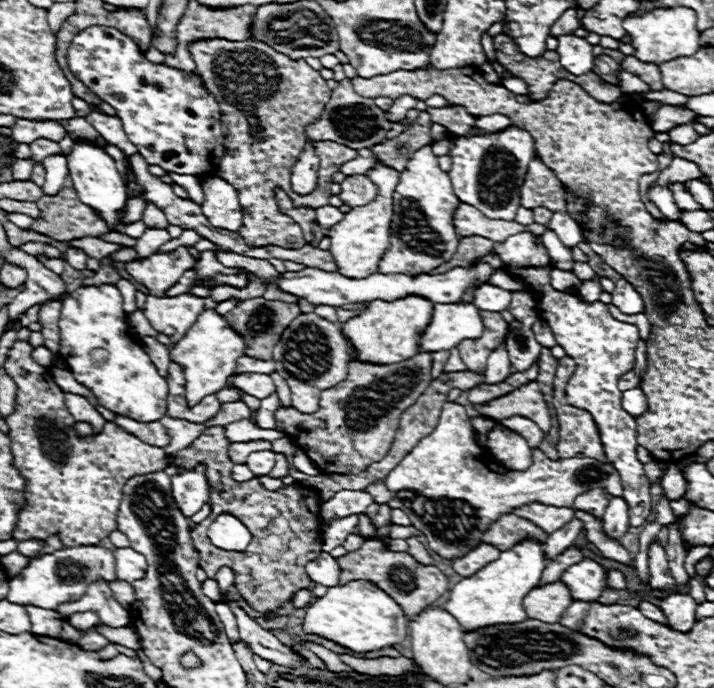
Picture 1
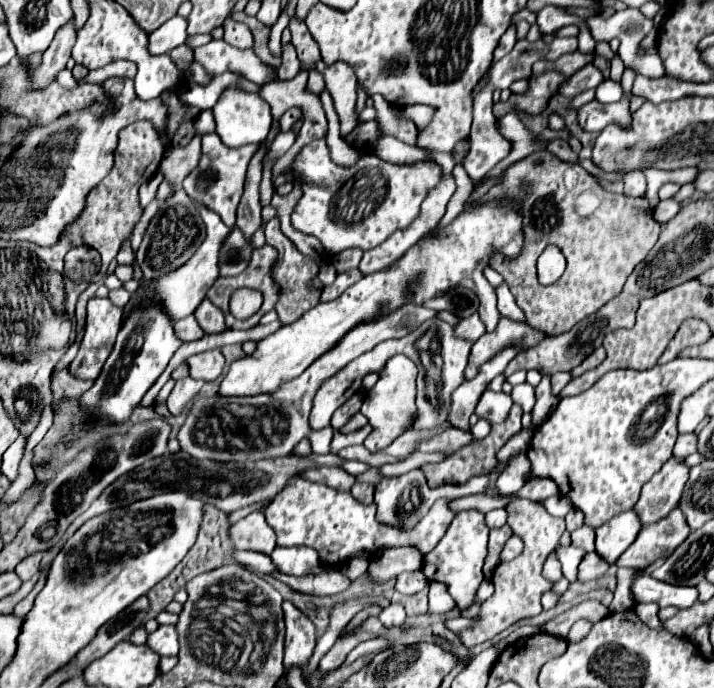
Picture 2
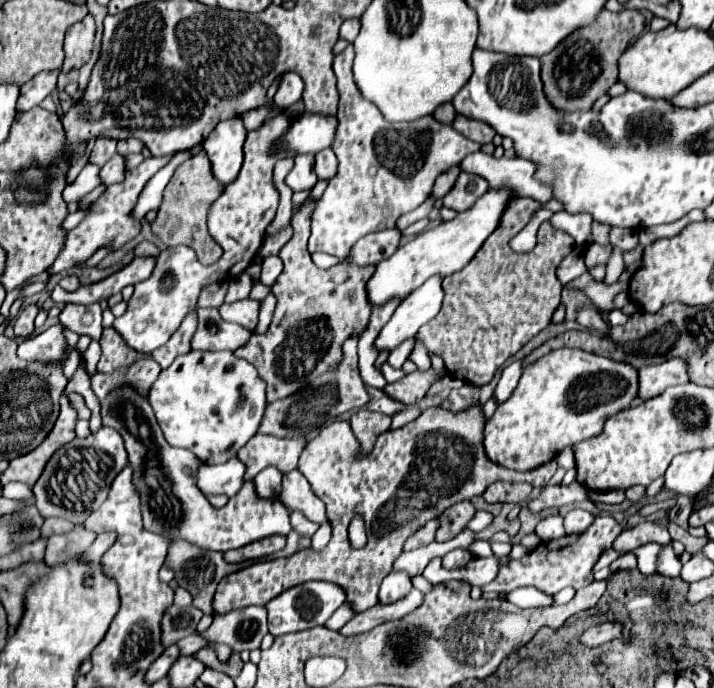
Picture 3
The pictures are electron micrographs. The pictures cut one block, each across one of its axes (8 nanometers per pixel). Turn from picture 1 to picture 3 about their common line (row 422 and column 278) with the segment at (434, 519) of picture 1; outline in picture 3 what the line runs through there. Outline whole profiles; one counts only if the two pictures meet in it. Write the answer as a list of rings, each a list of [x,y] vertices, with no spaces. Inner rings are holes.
[[[256,434],[238,452],[238,458],[246,466],[244,480],[246,482],[252,480],[260,470],[268,466],[274,466],[284,474],[296,470],[298,458],[306,448],[306,442],[308,442],[306,438],[276,438],[276,436]]]

